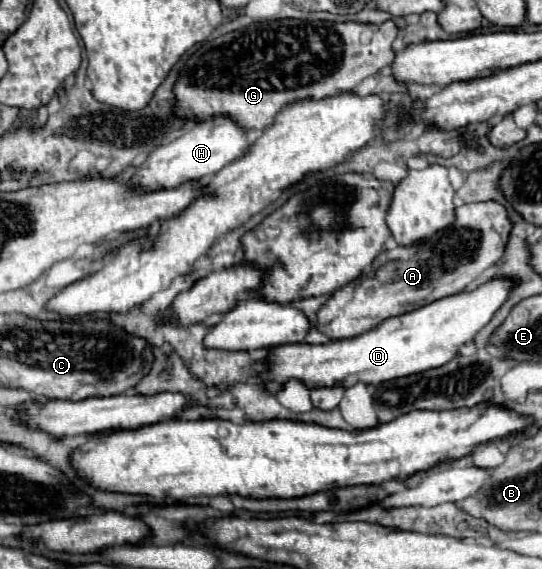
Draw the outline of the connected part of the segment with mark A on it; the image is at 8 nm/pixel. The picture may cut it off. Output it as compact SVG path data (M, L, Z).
M494 201L456 207L454 215L456 215L454 223L446 229L440 229L432 237L428 237L420 243L414 243L414 245L406 245L406 247L398 245L394 249L382 251L376 257L372 271L362 273L358 279L336 289L326 299L326 303L316 311L316 329L320 333L328 335L330 339L348 339L348 337L356 337L356 335L362 335L362 333L374 329L378 323L382 323L388 317L404 315L404 313L410 313L424 305L430 305L438 299L462 293L482 271L486 271L490 265L494 265L502 257L512 223L506 215L506 209Z

